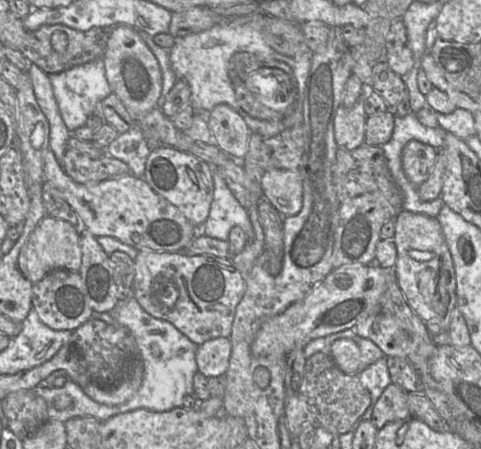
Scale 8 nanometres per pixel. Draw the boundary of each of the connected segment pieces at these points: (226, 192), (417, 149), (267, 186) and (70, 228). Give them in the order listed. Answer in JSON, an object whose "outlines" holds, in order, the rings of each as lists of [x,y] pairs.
{"outlines":[[[[213,168],[214,192],[209,215],[198,228],[201,234],[228,240],[230,230],[241,227],[248,239],[253,238],[253,227],[244,207],[234,197],[218,170]]],[[[411,140],[402,150],[402,167],[407,178],[418,187],[429,177],[438,150],[422,142]]],[[[266,170],[260,183],[263,197],[284,217],[302,208],[303,185],[298,170]]],[[[46,215],[30,234],[25,249],[26,266],[33,283],[56,269],[79,271],[82,262],[80,233],[74,225],[63,219]]]]}

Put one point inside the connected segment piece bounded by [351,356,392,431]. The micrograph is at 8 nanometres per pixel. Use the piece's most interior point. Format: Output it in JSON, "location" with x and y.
{"location":[375,378]}

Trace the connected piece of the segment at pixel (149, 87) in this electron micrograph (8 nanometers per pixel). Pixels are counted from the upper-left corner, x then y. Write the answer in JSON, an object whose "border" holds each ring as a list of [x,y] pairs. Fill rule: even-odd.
{"border":[[[128,25],[112,28],[102,60],[112,92],[121,99],[133,118],[160,105],[162,72],[157,58],[135,28]]]}

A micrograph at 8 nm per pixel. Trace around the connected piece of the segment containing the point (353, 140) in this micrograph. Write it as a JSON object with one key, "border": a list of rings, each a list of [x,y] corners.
{"border":[[[364,93],[351,107],[340,106],[336,111],[333,128],[339,148],[352,150],[365,143],[367,114],[364,109]]]}

